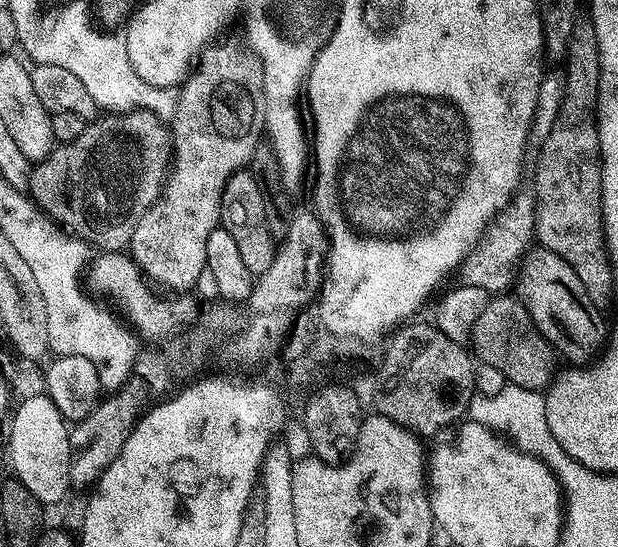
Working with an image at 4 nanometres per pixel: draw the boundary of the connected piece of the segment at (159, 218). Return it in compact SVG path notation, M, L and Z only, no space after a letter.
M212 44L204 49L203 53L199 55L197 61L194 63L193 69L188 73L185 81L178 87L175 100L175 115L169 119L173 157L167 180L163 183L161 197L147 209L145 216L141 216L141 220L131 237L129 247L130 256L135 259L136 265L140 267L148 279L151 279L154 283L161 282L165 286L177 288L181 290L180 292L188 291L191 287L194 287L200 273L207 268L205 243L209 240L209 232L220 229L221 196L225 192L225 184L229 180L229 176L233 176L238 170L244 169L248 165L247 161L254 156L255 149L259 146L259 138L261 142L261 135L265 130L263 116L267 113L267 101L265 100L265 92L263 91L263 63L255 57L250 49L242 48L243 50L238 50L235 46L219 45Z

